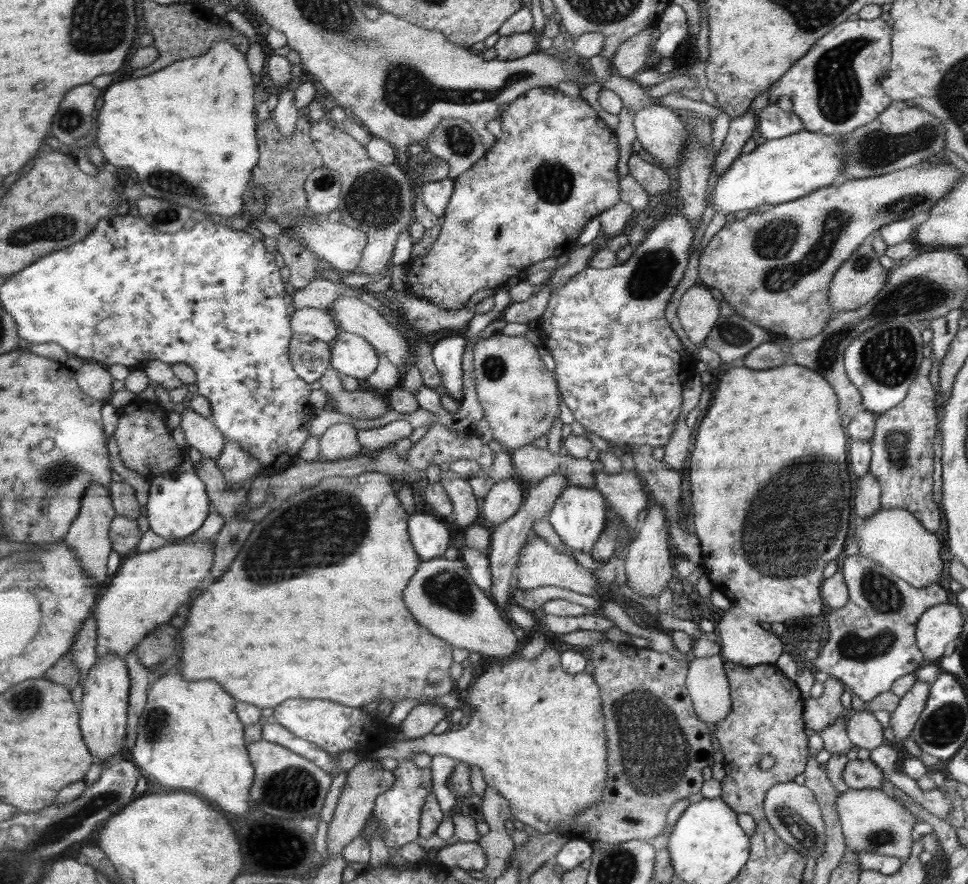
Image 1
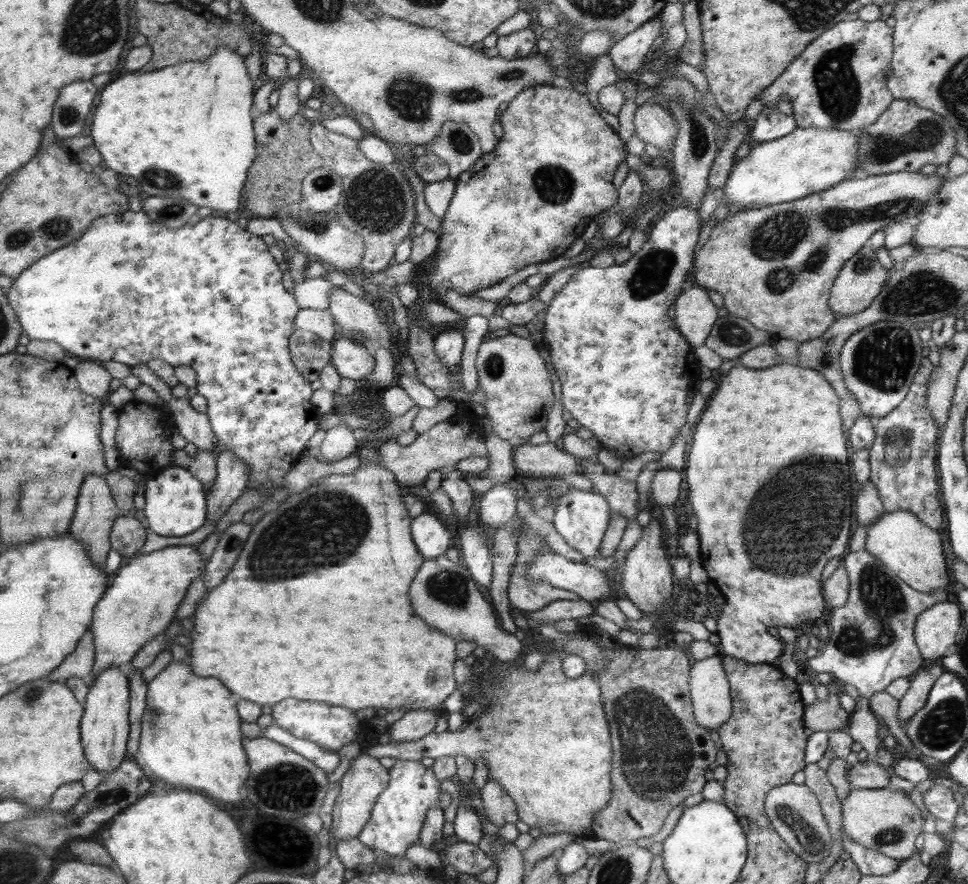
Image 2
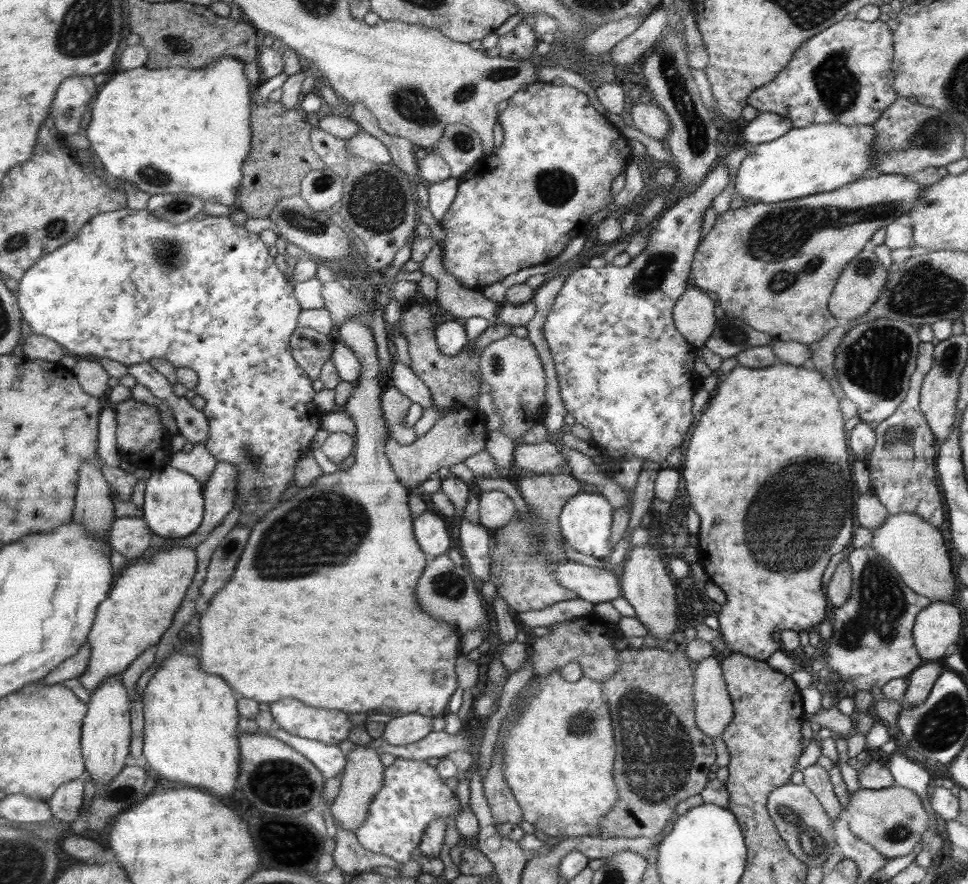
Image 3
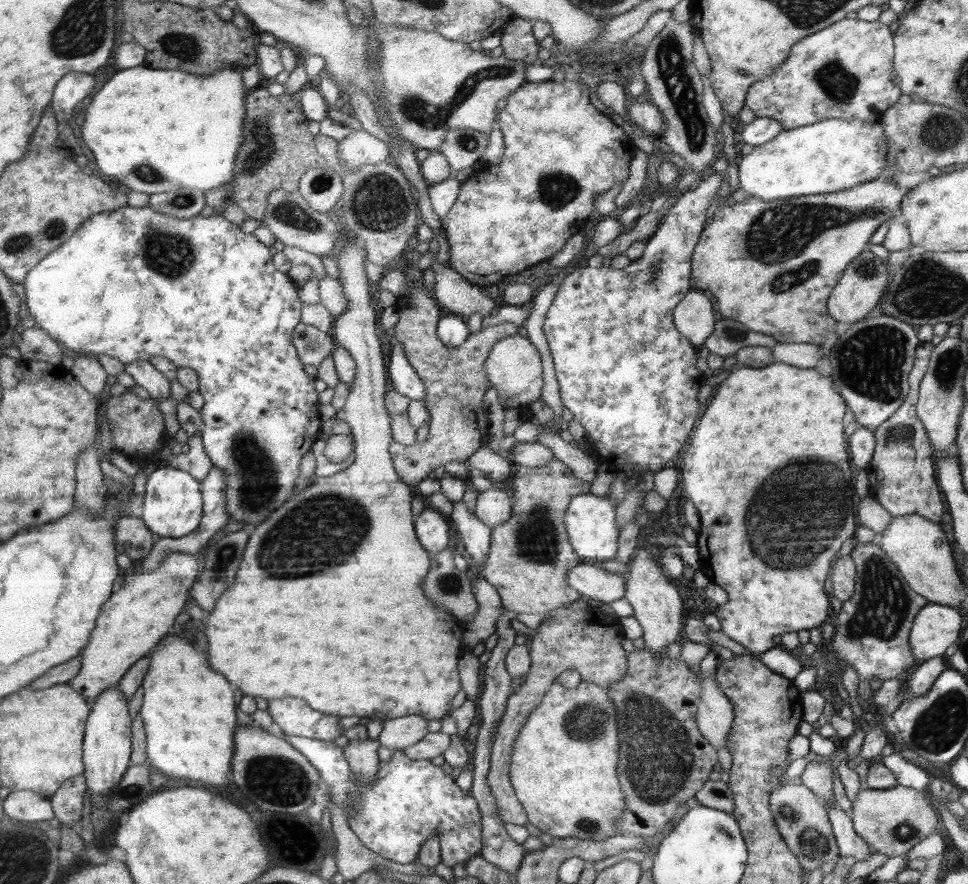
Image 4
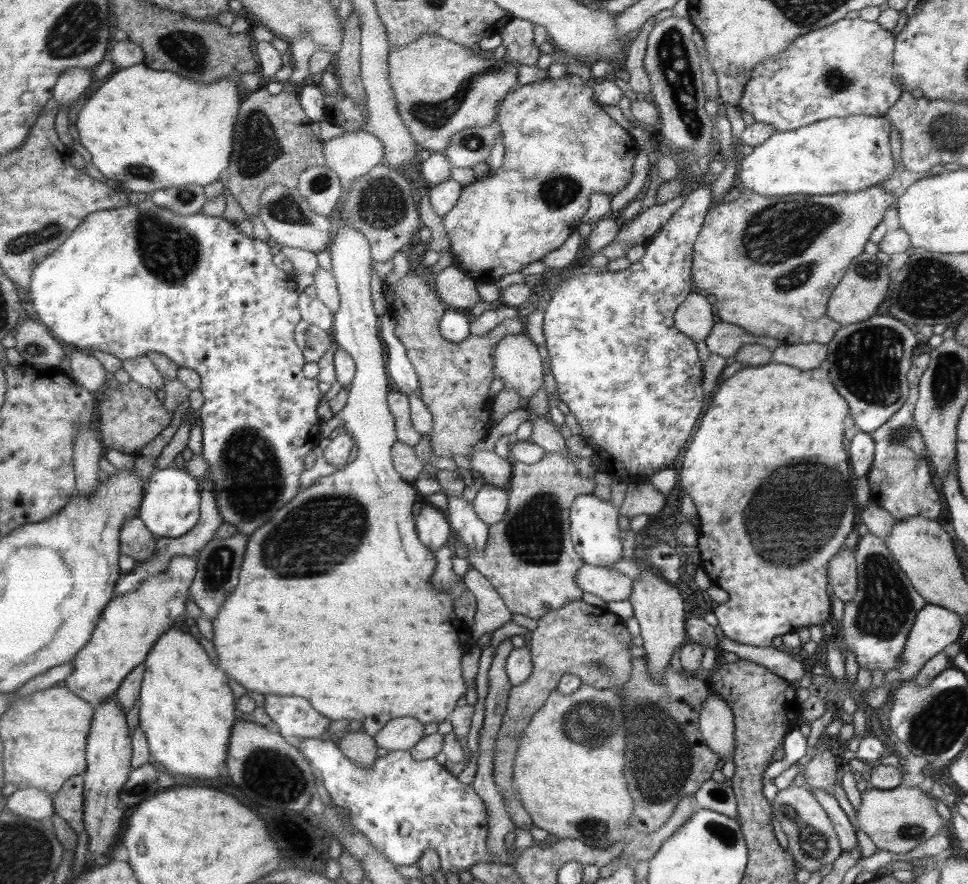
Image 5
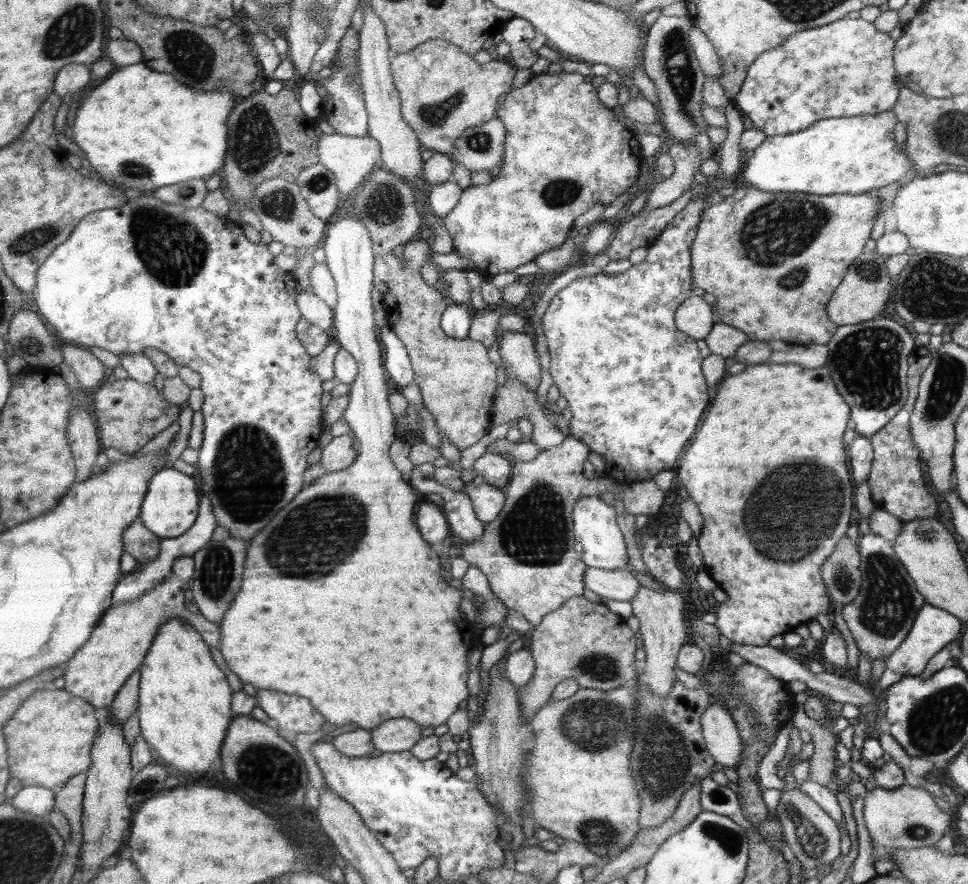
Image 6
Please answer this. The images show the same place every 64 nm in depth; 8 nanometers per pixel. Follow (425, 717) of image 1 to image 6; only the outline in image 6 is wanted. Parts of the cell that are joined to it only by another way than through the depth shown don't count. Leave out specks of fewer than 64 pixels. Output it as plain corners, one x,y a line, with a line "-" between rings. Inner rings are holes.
408,718
390,719
371,730
372,743
382,753
410,751
422,738
421,730

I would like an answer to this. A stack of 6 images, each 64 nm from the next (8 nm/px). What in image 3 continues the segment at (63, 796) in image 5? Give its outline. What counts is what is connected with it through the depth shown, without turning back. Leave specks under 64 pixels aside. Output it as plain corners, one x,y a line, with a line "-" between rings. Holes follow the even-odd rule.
84,778
64,782
49,798
47,805
51,814
58,819
72,823
78,817
84,800

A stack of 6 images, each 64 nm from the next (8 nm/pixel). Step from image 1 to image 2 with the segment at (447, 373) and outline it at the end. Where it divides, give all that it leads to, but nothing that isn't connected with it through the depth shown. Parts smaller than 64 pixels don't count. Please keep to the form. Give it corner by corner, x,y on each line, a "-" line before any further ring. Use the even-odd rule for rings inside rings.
448,326
447,330
439,332
433,340
435,353
449,368
449,373
455,373
455,368
462,362
465,339
459,330
460,327

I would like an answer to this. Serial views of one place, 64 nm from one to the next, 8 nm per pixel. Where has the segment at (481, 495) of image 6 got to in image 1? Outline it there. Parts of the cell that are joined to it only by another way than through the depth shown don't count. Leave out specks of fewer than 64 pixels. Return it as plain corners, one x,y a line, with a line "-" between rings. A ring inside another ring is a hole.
516,476
499,480
482,499
483,522
490,528
496,527
514,516
522,503
520,480

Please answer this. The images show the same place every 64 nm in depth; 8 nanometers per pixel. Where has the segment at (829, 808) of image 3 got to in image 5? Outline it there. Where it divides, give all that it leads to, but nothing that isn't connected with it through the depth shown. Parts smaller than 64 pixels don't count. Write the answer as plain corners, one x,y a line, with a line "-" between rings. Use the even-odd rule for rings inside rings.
815,750
812,758
806,764
803,774
806,787
824,790
826,794
833,795
836,785
836,760
831,750

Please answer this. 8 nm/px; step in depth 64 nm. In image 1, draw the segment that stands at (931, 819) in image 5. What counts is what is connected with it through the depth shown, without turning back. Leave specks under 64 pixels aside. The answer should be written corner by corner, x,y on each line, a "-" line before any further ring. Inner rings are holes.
848,789
837,796
836,814
840,820
845,845
850,846
856,854
866,851
896,856
900,860
909,857
914,841
912,831
918,821
909,809
891,795
890,790

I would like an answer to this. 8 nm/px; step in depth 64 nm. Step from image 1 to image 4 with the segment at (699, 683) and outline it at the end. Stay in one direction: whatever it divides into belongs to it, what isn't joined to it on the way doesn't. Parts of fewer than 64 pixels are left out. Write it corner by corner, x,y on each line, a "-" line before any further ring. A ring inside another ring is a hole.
710,650
696,669
701,680
697,727
716,750
726,748
728,733
735,717
732,703
720,690
715,679
718,660
717,654

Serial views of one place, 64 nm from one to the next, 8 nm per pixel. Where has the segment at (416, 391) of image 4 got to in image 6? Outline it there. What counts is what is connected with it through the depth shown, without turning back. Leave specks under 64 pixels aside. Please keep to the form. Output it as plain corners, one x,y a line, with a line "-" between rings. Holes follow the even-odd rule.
389,324
384,325
378,332
388,376
402,387
414,383
414,371
409,354
397,334
392,331

